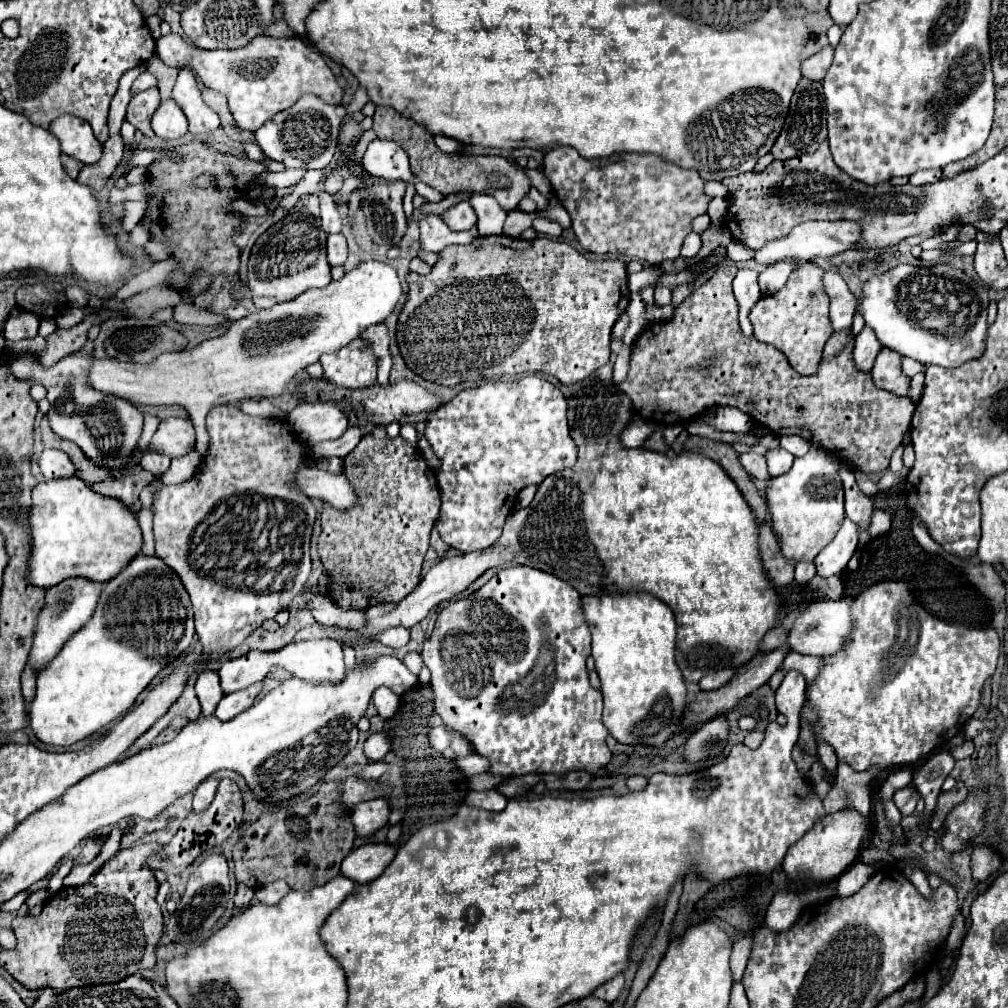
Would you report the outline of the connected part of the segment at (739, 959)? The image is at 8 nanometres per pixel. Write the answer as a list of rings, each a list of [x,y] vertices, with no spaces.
[[[743,938],[737,940],[733,944],[733,952],[731,952],[731,972],[733,972],[733,982],[739,982],[743,976],[743,962],[749,958],[751,954],[751,946],[743,944]]]

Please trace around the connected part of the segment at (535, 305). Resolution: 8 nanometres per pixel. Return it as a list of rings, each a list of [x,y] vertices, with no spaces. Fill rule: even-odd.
[[[487,236],[477,238],[467,246],[447,246],[441,252],[441,260],[433,266],[433,270],[427,276],[419,276],[409,272],[405,276],[405,282],[409,286],[407,302],[403,304],[403,310],[397,320],[397,346],[405,360],[405,364],[423,380],[435,382],[441,386],[455,386],[459,382],[479,382],[499,376],[515,376],[523,372],[545,372],[555,376],[561,384],[575,384],[583,378],[587,378],[597,368],[605,366],[609,362],[609,344],[611,344],[611,328],[617,322],[617,318],[627,308],[627,270],[625,262],[621,260],[587,260],[583,254],[579,254],[573,246],[563,242],[553,242],[547,238],[535,238],[531,242],[521,238],[509,238],[509,236]]]

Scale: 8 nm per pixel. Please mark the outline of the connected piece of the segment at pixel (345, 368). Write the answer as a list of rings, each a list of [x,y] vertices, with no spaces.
[[[357,338],[339,352],[321,356],[325,378],[345,388],[367,388],[377,380],[377,360],[371,346]]]

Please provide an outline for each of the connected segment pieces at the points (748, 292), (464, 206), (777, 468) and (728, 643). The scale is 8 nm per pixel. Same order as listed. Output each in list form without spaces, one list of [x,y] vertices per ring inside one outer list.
[[[739,270],[735,280],[733,280],[733,290],[737,294],[737,300],[739,300],[739,306],[741,306],[741,312],[739,312],[739,322],[741,322],[741,330],[745,332],[745,336],[751,336],[753,334],[753,328],[751,328],[751,322],[747,318],[749,314],[749,308],[759,300],[761,296],[761,290],[759,290],[759,284],[757,284],[757,278],[759,278],[759,272],[757,270]]]
[[[459,202],[451,208],[447,208],[443,214],[443,222],[451,228],[451,230],[469,230],[477,224],[477,214],[473,212],[469,202]]]
[[[777,448],[777,450],[767,450],[767,452],[765,452],[765,460],[767,460],[769,474],[771,474],[771,476],[781,476],[781,474],[785,474],[785,472],[791,468],[795,456],[789,454],[789,452],[783,450],[783,448]]]
[[[593,382],[593,384],[587,384],[583,386],[581,390],[577,390],[573,396],[567,398],[567,420],[571,424],[571,438],[575,440],[577,448],[579,448],[579,460],[577,464],[569,470],[563,470],[559,474],[553,474],[553,476],[547,476],[541,486],[537,488],[537,494],[531,502],[531,506],[527,508],[517,508],[513,510],[509,516],[507,516],[507,522],[503,526],[503,534],[501,538],[489,546],[487,550],[477,550],[477,552],[469,552],[469,554],[463,554],[463,556],[453,556],[453,558],[445,558],[441,560],[439,564],[435,564],[427,576],[419,582],[419,586],[415,588],[415,592],[411,592],[409,596],[405,596],[403,600],[399,602],[381,602],[381,604],[375,604],[375,606],[369,606],[365,610],[365,620],[367,620],[367,626],[365,630],[341,630],[339,636],[335,636],[337,642],[341,642],[343,646],[355,646],[355,644],[361,644],[361,642],[367,642],[367,640],[373,640],[373,636],[385,632],[387,628],[393,628],[393,626],[403,626],[403,628],[413,628],[415,624],[419,624],[435,606],[439,606],[441,602],[445,600],[451,600],[453,596],[461,594],[471,582],[475,582],[485,570],[489,568],[495,568],[495,566],[503,566],[507,562],[513,562],[513,564],[521,564],[521,566],[531,566],[531,568],[537,568],[537,570],[543,570],[543,572],[549,572],[561,580],[565,580],[567,584],[571,584],[577,592],[581,592],[581,596],[585,594],[605,594],[605,592],[613,592],[617,594],[619,590],[621,592],[627,592],[627,590],[643,590],[643,592],[649,592],[653,594],[655,598],[659,598],[661,602],[665,602],[671,612],[675,614],[675,622],[677,622],[677,646],[675,646],[675,662],[683,674],[683,678],[687,682],[699,682],[705,674],[709,672],[715,672],[715,670],[721,670],[721,668],[739,668],[743,664],[747,664],[757,648],[759,648],[759,642],[763,640],[763,636],[775,626],[779,624],[779,596],[771,584],[771,580],[763,574],[763,566],[761,566],[761,560],[759,560],[759,554],[757,554],[757,536],[759,536],[759,526],[757,526],[757,520],[755,520],[755,514],[753,510],[749,508],[749,504],[745,502],[745,498],[741,496],[739,488],[735,486],[735,482],[723,472],[723,468],[719,464],[715,464],[713,460],[709,460],[707,456],[701,456],[701,454],[693,454],[693,452],[683,452],[675,458],[669,458],[661,452],[653,452],[653,450],[645,450],[645,448],[623,448],[619,444],[619,436],[621,432],[625,430],[629,418],[633,414],[633,404],[631,400],[625,396],[623,390],[619,390],[617,384],[601,384],[601,382]]]

